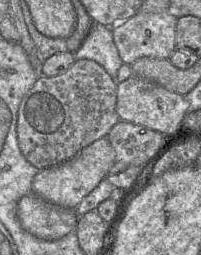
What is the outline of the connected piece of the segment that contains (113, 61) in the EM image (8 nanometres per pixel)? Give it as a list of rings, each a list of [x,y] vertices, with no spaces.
[[[95,22],[75,58],[97,62],[115,81],[119,68],[124,64],[115,45],[112,28]]]

